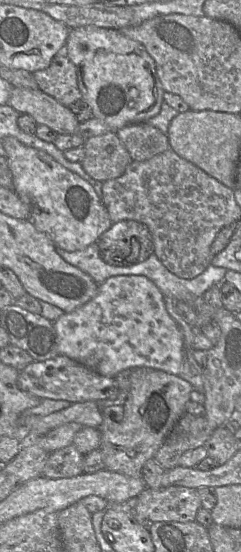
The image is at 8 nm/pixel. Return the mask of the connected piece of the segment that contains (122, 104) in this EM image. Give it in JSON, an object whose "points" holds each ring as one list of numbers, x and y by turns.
{"points":[[88,25,70,29,63,52,77,68,78,87,82,99,90,105,94,117,105,122,110,131,117,131,129,124,145,122,159,113,165,91,157,75,154,59,140,42,125,36,116,28]]}

